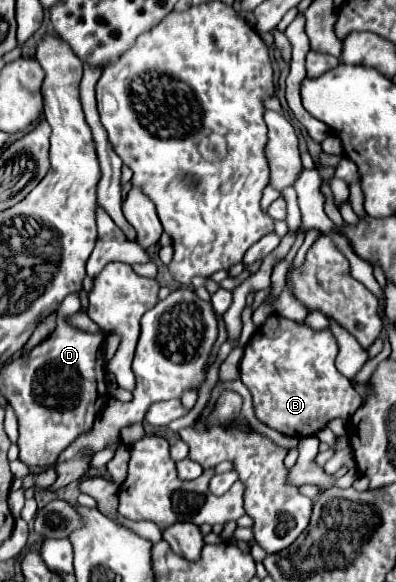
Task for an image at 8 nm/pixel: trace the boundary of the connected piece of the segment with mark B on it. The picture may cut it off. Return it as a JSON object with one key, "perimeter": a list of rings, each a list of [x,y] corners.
{"perimeter":[[[269,315],[267,321],[253,333],[247,343],[245,357],[241,363],[241,381],[247,385],[253,397],[253,409],[259,421],[291,437],[309,437],[321,431],[331,419],[349,419],[361,407],[361,395],[355,391],[351,381],[343,377],[335,367],[337,341],[329,329],[315,331],[303,321],[291,321],[281,315]]]}

